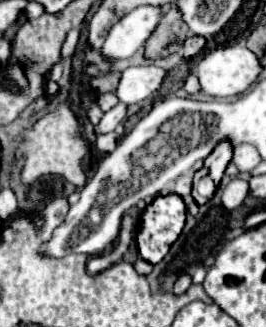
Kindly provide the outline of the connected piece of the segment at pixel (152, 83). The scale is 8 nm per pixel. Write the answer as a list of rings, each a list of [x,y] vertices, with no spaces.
[[[155,65],[127,67],[121,73],[115,95],[119,101],[123,101],[127,105],[141,103],[143,99],[147,99],[153,91],[157,91],[161,87],[163,79],[165,79],[165,71]]]

